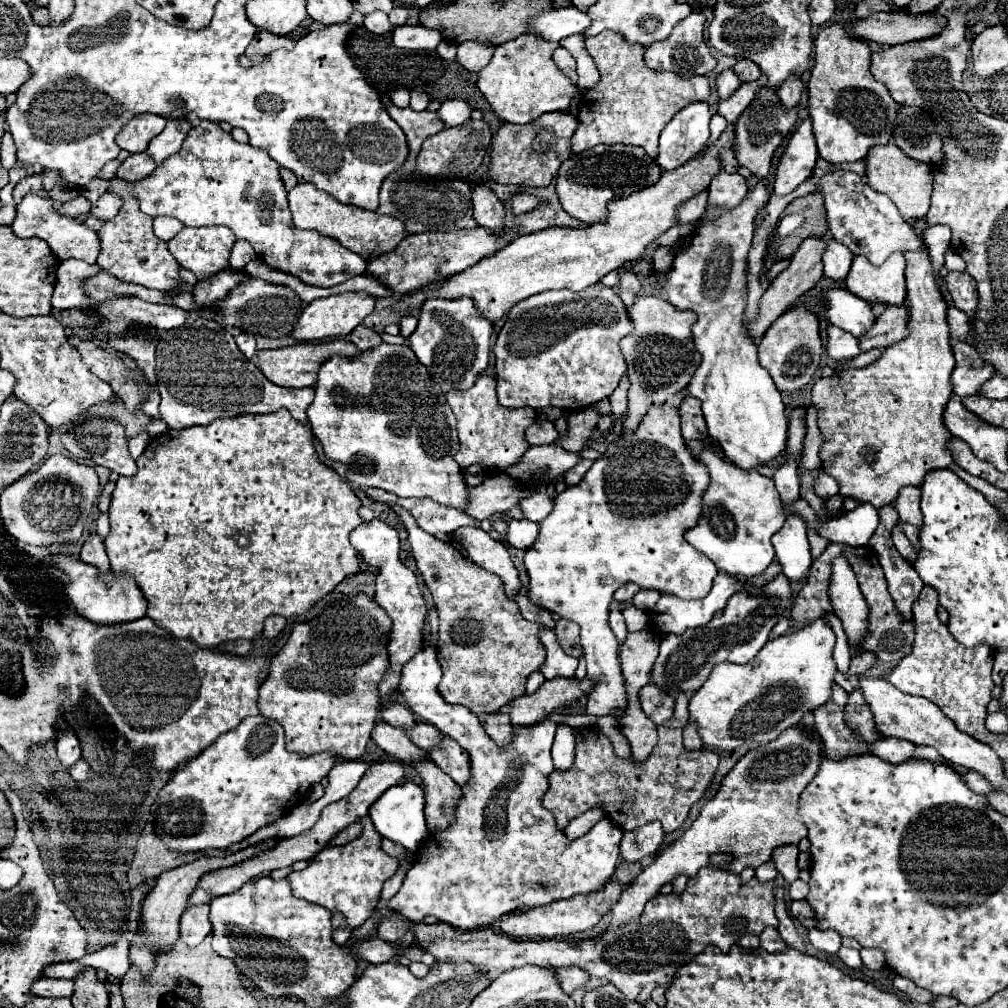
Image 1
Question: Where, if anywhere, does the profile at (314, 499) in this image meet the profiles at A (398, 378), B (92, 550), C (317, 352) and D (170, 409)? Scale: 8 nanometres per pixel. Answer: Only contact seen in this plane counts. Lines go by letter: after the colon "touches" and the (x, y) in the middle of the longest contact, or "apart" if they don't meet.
A: touches (310, 428)
B: touches (106, 553)
C: apart
D: touches (239, 415)

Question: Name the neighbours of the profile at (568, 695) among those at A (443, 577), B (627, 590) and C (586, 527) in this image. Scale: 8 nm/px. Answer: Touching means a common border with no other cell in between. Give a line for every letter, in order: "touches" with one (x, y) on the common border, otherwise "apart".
A: touches (515, 699)
B: apart
C: touches (593, 682)

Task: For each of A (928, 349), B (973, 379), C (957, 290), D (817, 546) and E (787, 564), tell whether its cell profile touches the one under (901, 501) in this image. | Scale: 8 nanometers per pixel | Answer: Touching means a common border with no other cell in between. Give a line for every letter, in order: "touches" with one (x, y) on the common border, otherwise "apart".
A: touches (903, 487)
B: apart
C: apart
D: apart
E: apart

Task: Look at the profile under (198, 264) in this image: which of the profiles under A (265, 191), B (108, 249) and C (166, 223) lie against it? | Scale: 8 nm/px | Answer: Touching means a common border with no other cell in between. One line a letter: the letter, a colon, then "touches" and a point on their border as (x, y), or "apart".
A: touches (206, 226)
B: touches (172, 254)
C: touches (175, 235)

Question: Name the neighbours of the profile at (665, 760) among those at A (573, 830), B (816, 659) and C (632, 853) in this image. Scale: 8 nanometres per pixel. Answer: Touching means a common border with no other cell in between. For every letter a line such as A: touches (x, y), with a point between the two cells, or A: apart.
A: touches (585, 811)
B: touches (688, 708)
C: touches (648, 823)

